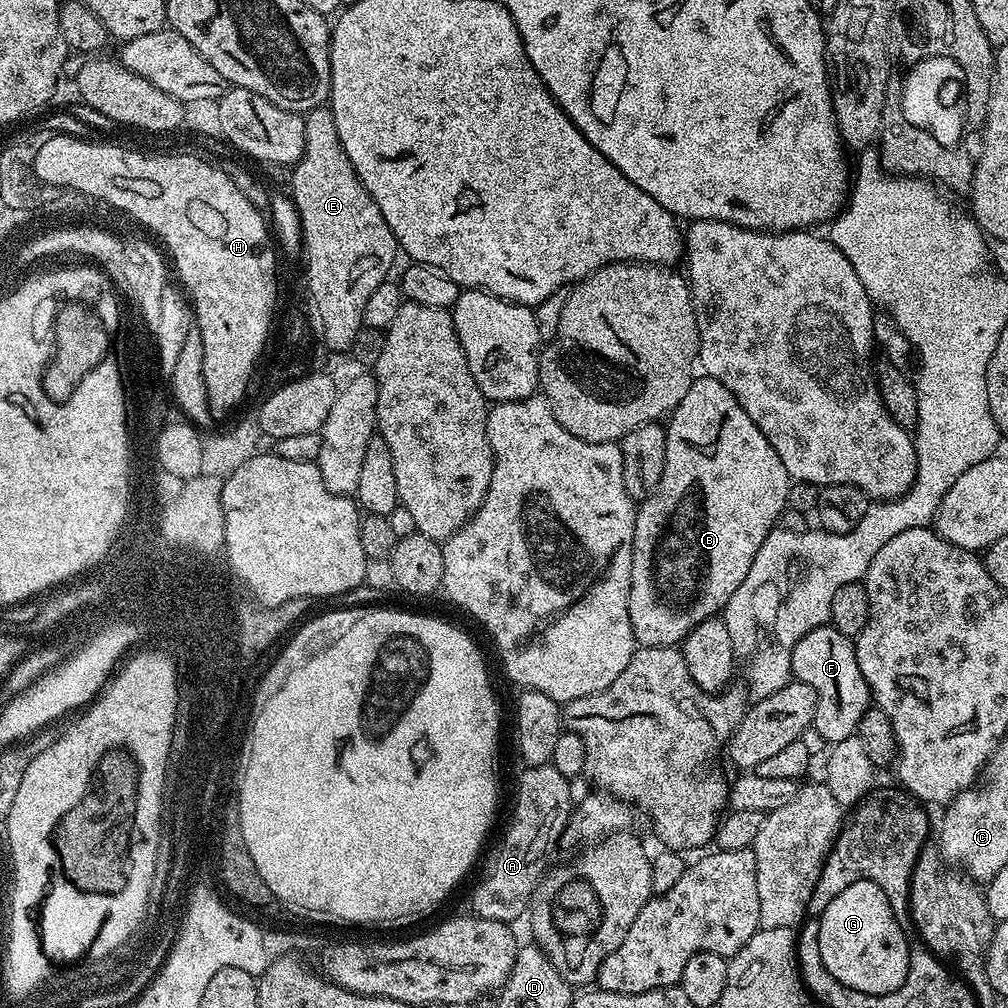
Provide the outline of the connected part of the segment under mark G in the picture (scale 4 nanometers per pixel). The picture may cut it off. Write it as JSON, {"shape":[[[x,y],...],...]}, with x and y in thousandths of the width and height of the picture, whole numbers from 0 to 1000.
{"shape":[[[862,873],[840,877],[812,912],[812,942],[815,946],[819,962],[823,962],[823,966],[827,966],[831,974],[835,974],[839,980],[855,982],[864,988],[874,988],[895,978],[900,966],[903,933],[902,930],[897,930],[897,921],[889,914],[890,906],[886,905],[879,887],[870,877]]]}

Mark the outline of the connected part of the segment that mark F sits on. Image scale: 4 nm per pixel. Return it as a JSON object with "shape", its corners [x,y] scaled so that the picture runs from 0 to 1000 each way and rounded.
{"shape":[[[824,621],[804,625],[790,638],[786,646],[786,670],[793,678],[804,681],[808,685],[810,689],[808,726],[811,726],[815,733],[821,734],[820,737],[826,739],[835,736],[850,725],[855,708],[858,702],[862,701],[863,688],[859,673],[851,661],[846,632],[835,629],[830,623]]]}

